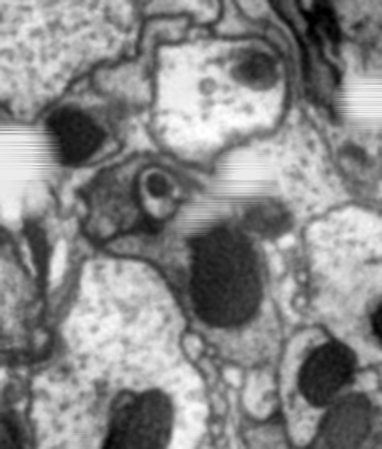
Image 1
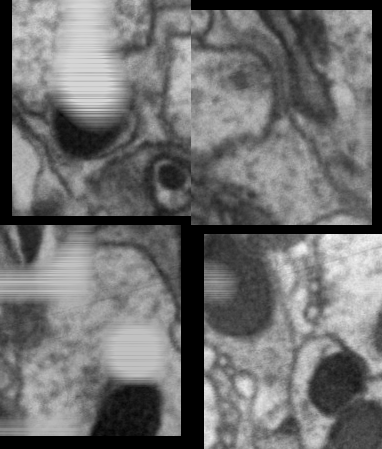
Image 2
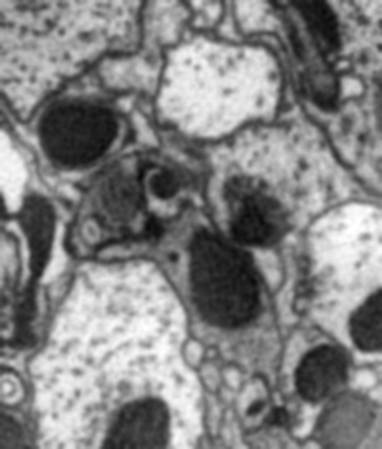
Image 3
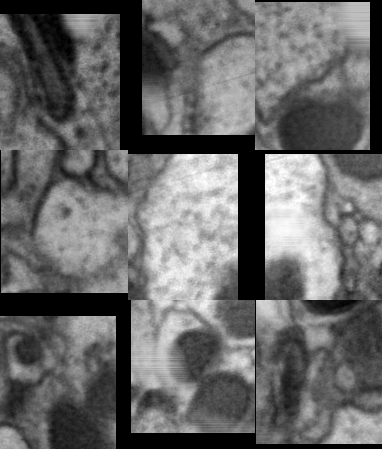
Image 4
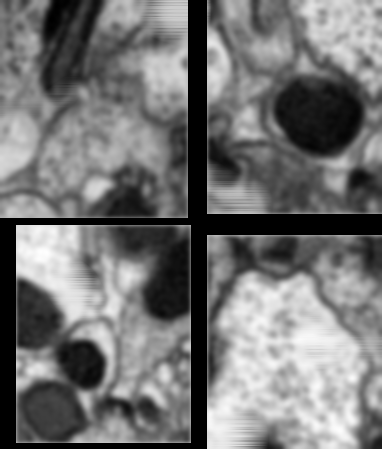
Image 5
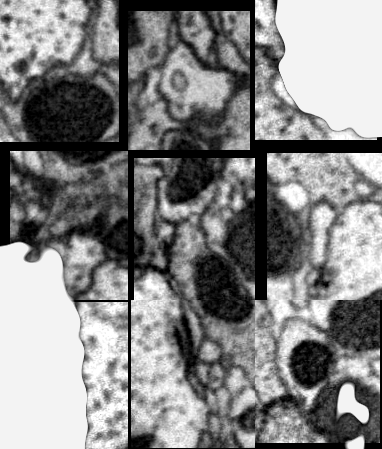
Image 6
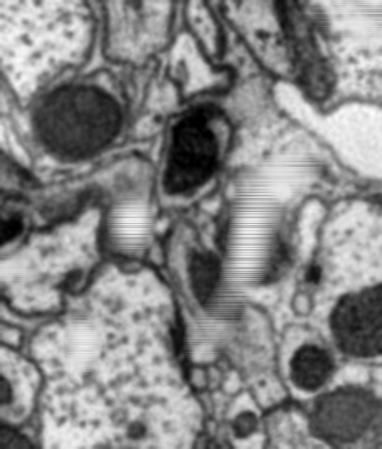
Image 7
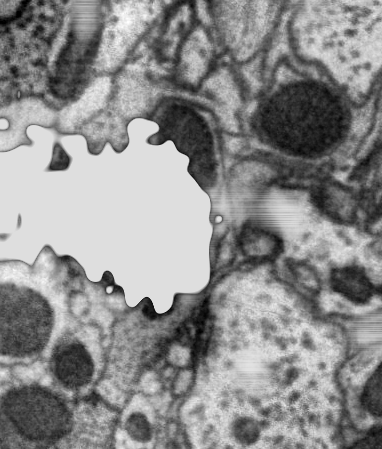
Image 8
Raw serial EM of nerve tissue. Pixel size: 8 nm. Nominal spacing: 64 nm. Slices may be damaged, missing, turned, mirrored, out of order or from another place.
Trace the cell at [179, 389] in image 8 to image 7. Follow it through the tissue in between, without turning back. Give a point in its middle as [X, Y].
[198, 380]

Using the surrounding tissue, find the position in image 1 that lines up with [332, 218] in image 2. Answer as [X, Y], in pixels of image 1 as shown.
[343, 208]

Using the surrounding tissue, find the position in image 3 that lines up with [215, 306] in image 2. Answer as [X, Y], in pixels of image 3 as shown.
[203, 297]

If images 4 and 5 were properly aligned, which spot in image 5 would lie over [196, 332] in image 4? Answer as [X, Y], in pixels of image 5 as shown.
[76, 341]

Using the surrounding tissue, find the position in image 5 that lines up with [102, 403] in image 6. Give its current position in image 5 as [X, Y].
[307, 411]

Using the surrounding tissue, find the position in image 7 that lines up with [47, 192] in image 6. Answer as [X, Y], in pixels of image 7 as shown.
[37, 192]

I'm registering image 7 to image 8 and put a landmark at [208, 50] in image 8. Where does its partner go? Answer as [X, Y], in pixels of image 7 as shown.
[173, 50]

